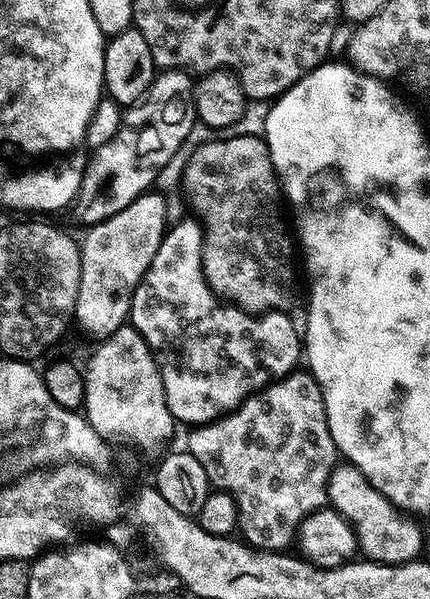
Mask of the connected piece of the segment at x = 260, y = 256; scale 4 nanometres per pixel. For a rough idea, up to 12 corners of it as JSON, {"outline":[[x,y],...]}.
{"outline":[[263,136],[211,139],[182,193],[221,301],[291,310],[298,249]]}

